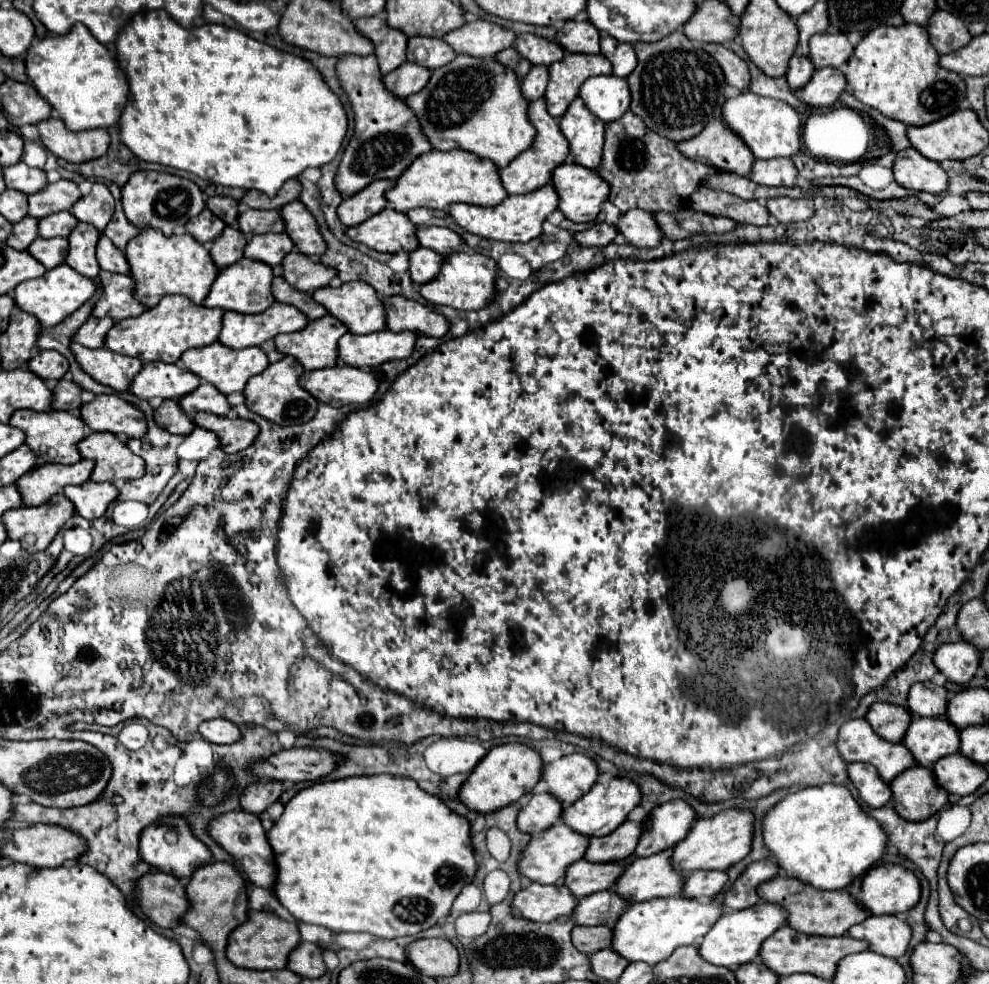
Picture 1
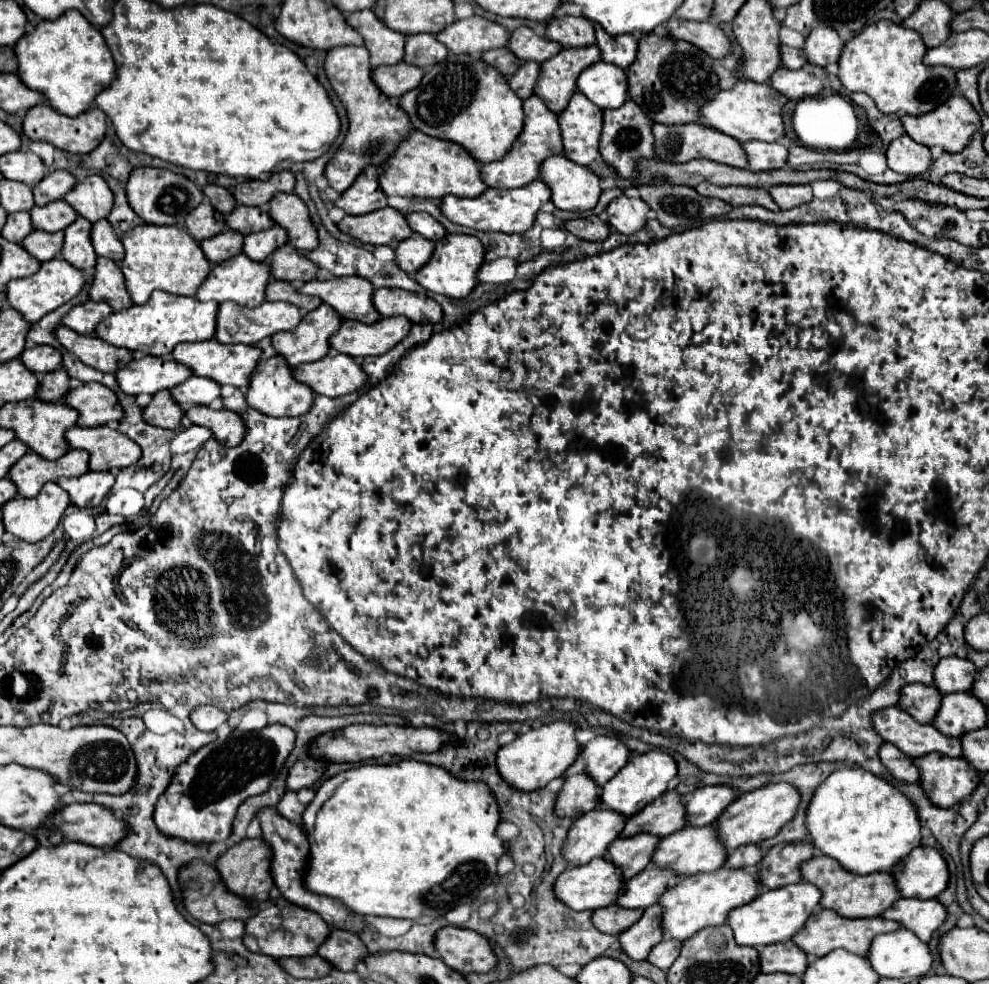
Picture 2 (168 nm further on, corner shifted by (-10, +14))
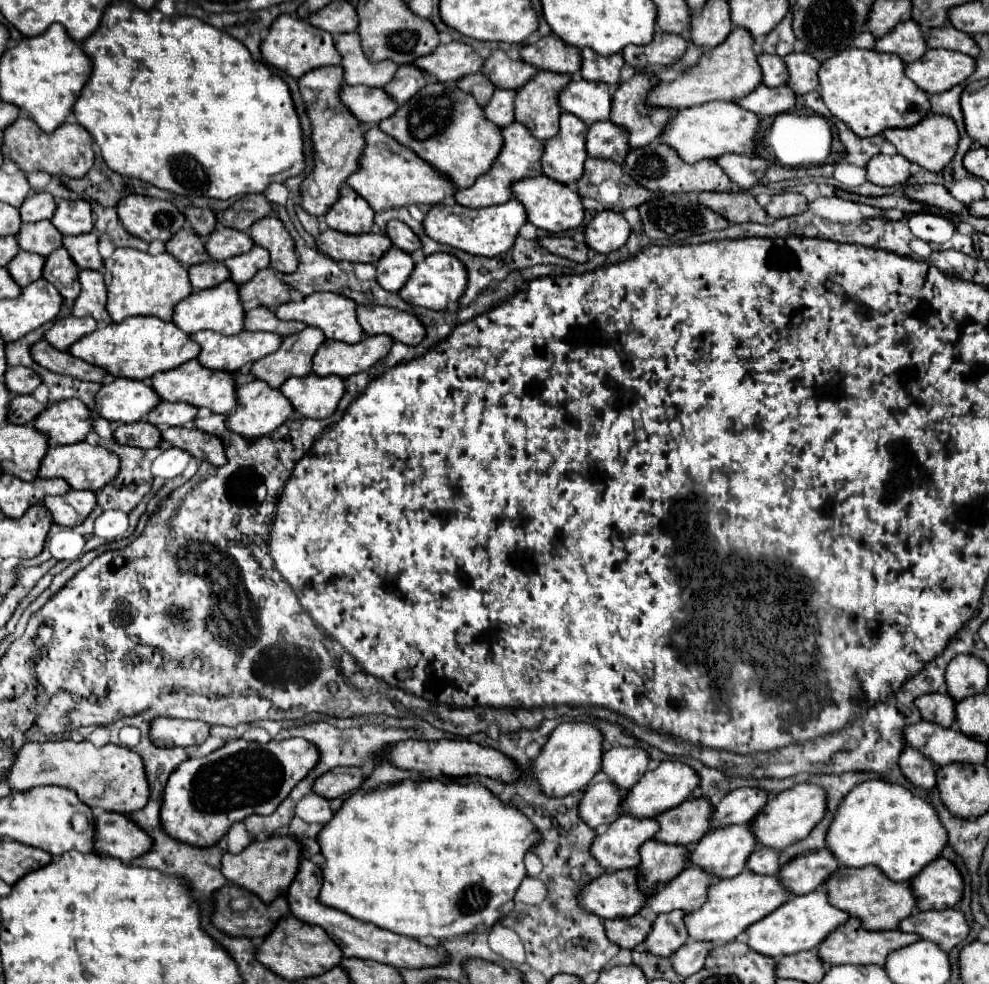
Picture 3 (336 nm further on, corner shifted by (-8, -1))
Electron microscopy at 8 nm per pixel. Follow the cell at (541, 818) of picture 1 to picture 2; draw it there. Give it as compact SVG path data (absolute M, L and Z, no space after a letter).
M579 773L565 779L557 799L559 817L581 817L583 813L599 807L599 787L587 773Z

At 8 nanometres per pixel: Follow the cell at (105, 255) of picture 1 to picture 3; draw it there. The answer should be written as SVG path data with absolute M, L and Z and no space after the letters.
M81 234L81 236L65 236L63 246L69 250L71 258L77 262L79 268L101 270L103 258L97 250L97 236L95 234Z

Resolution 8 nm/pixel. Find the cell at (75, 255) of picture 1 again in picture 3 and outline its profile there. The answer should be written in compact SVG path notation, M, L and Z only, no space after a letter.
M57 248L47 256L45 268L43 268L43 278L49 280L65 300L75 300L81 292L79 284L79 268L69 256L67 248Z

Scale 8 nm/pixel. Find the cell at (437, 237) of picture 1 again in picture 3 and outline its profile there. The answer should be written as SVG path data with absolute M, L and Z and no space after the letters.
M391 220L389 224L387 224L387 232L385 232L391 240L393 240L393 244L397 246L397 248L401 248L403 252L409 252L409 254L413 254L413 252L417 252L417 250L421 250L423 248L423 244L421 244L421 240L415 236L415 232L407 226L407 224L403 224L403 222L399 222L399 220Z

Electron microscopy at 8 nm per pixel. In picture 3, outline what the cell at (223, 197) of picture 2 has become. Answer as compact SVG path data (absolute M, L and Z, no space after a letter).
M189 206L185 210L185 216L187 220L191 222L193 230L199 234L199 236L209 236L215 226L217 226L217 218L215 214L209 210L209 208L197 208L197 206Z

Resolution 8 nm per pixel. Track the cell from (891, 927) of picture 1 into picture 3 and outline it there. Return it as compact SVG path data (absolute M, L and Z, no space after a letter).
M947 908L947 910L915 912L905 920L901 920L897 930L913 932L923 940L929 940L937 944L941 950L949 952L953 946L957 946L961 940L967 938L969 926L959 910Z

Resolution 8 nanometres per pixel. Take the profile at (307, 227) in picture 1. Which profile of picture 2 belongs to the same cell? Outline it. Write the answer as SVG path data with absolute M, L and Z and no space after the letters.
M277 193L269 201L267 213L275 221L275 225L281 225L287 231L289 243L293 243L297 251L305 253L305 251L315 249L315 245L319 245L317 231L313 223L309 221L307 207L297 195Z

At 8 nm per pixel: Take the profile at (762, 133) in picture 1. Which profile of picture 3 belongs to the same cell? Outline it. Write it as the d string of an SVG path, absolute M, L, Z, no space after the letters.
M707 102L693 108L677 110L673 120L667 124L665 134L661 136L671 148L679 152L685 162L697 162L703 158L717 158L729 152L751 156L757 148L761 118L735 102Z

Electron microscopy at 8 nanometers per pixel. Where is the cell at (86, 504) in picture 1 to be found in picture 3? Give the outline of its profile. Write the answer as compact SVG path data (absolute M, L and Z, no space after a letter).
M69 490L65 496L45 496L43 502L53 514L55 524L77 526L93 512L97 496L91 490Z

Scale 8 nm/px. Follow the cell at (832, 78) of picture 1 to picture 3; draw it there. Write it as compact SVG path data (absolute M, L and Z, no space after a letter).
M761 84L749 96L741 98L739 104L761 118L769 118L793 110L797 106L797 94L789 86L767 88L765 84Z

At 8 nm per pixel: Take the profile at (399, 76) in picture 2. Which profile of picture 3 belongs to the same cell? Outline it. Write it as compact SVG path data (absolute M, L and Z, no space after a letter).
M343 86L341 100L349 110L365 124L379 124L381 120L395 114L399 108L393 98L387 96L383 88L369 88L369 86Z

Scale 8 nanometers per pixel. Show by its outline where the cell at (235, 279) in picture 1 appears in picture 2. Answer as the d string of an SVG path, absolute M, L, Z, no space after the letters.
M239 253L237 257L211 267L211 273L207 275L207 281L203 281L203 285L199 287L199 293L195 295L195 299L197 301L215 301L215 303L233 301L241 307L253 309L253 307L257 307L265 301L267 283L269 283L269 265L251 261L249 257Z

